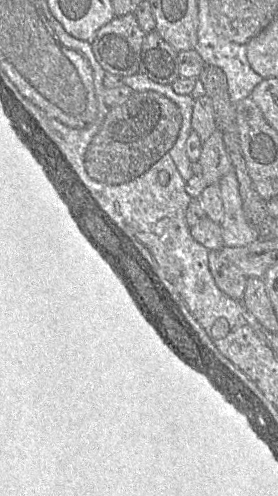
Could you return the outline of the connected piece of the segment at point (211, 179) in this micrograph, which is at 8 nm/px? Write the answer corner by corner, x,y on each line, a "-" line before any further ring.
215,129
210,137
202,143
198,162
202,166
202,178
207,185
218,184
225,174
233,170
219,129

